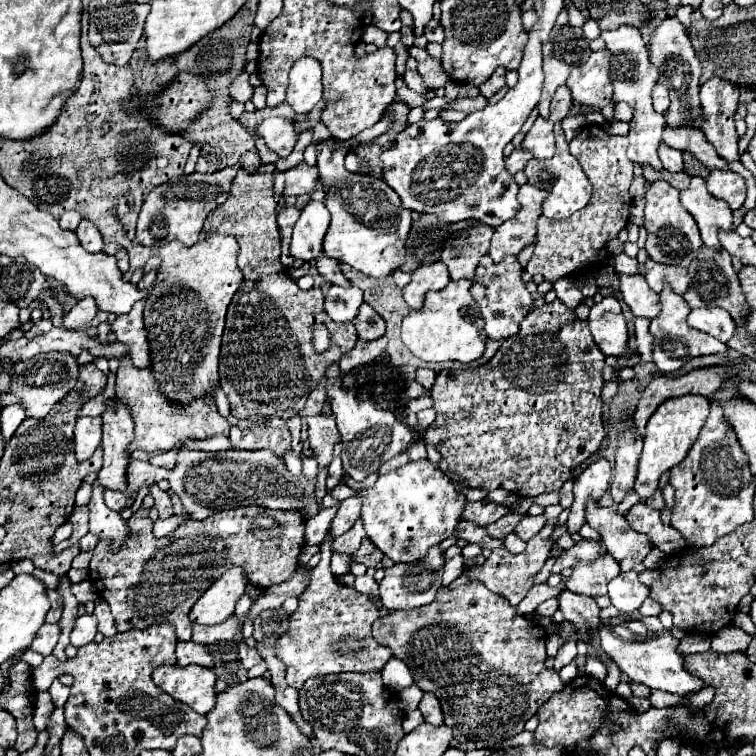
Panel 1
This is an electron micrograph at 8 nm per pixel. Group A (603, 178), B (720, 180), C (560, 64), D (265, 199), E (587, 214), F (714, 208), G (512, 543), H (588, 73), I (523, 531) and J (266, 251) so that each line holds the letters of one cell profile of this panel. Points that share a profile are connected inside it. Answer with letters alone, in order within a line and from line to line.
A E
B
C
D J
F
G
H
I

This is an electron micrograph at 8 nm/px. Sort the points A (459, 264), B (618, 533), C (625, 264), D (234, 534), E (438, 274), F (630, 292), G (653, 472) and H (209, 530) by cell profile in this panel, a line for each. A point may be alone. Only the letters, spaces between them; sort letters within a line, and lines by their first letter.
A
B
C
D H
E
F
G

